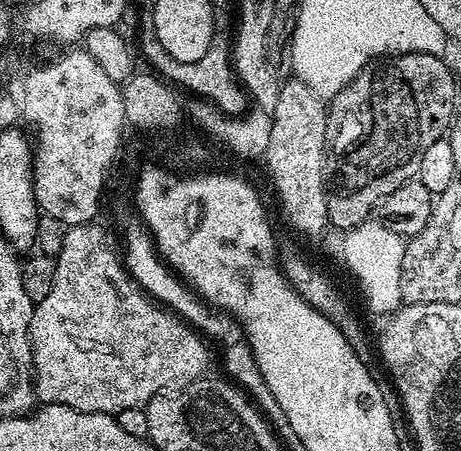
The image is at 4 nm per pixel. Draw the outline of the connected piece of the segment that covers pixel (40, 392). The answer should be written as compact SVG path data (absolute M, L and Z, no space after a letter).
M86 222L83 226L71 226L64 236L64 248L56 256L58 271L56 280L52 284L52 292L44 296L44 300L37 303L34 308L34 316L30 325L30 346L34 349L34 368L36 375L36 394L43 403L56 406L67 406L73 410L79 410L85 414L108 414L117 416L120 411L137 406L145 407L157 394L163 392L178 392L183 388L199 381L203 377L202 369L206 366L207 343L182 318L175 316L170 310L159 305L154 298L147 295L131 277L123 255L114 251L106 230L94 222Z

